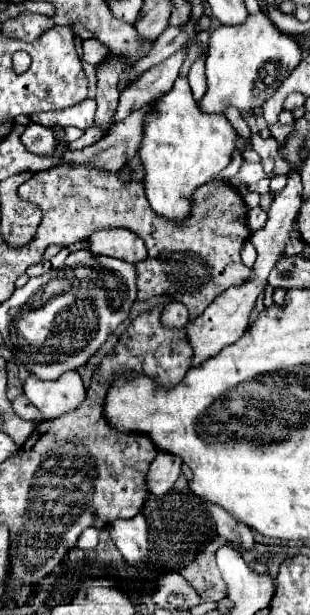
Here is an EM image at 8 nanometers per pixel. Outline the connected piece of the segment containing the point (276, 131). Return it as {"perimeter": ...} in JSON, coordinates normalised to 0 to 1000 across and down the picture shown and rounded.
{"perimeter":[[[868,203],[868,213],[900,229],[900,236],[913,236],[919,226],[932,223],[932,216],[945,213],[945,207],[939,203]]]}

